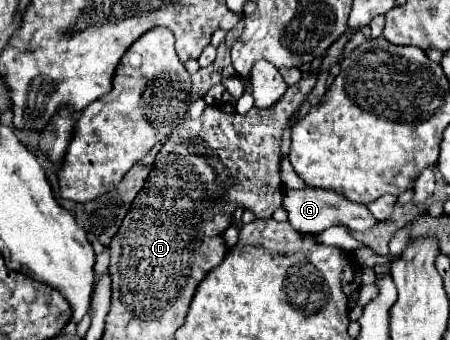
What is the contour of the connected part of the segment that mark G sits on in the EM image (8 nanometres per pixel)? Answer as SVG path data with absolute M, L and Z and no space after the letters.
M303 188L303 190L285 190L283 196L283 208L287 210L289 224L297 228L299 232L313 232L319 234L327 230L329 226L345 224L351 230L367 230L375 226L379 220L367 210L363 204L353 204L345 200L343 196L337 196L337 192L325 192L323 188Z

